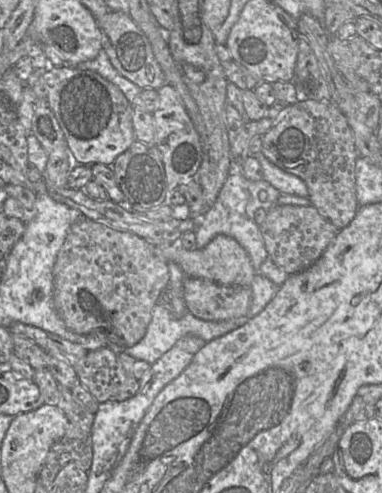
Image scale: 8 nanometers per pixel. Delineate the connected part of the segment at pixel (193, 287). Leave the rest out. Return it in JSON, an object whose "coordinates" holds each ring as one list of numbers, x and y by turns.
{"coordinates":[[185,277,183,299,194,317,204,321,227,321,248,313,251,291,245,287,222,286,204,279]]}

